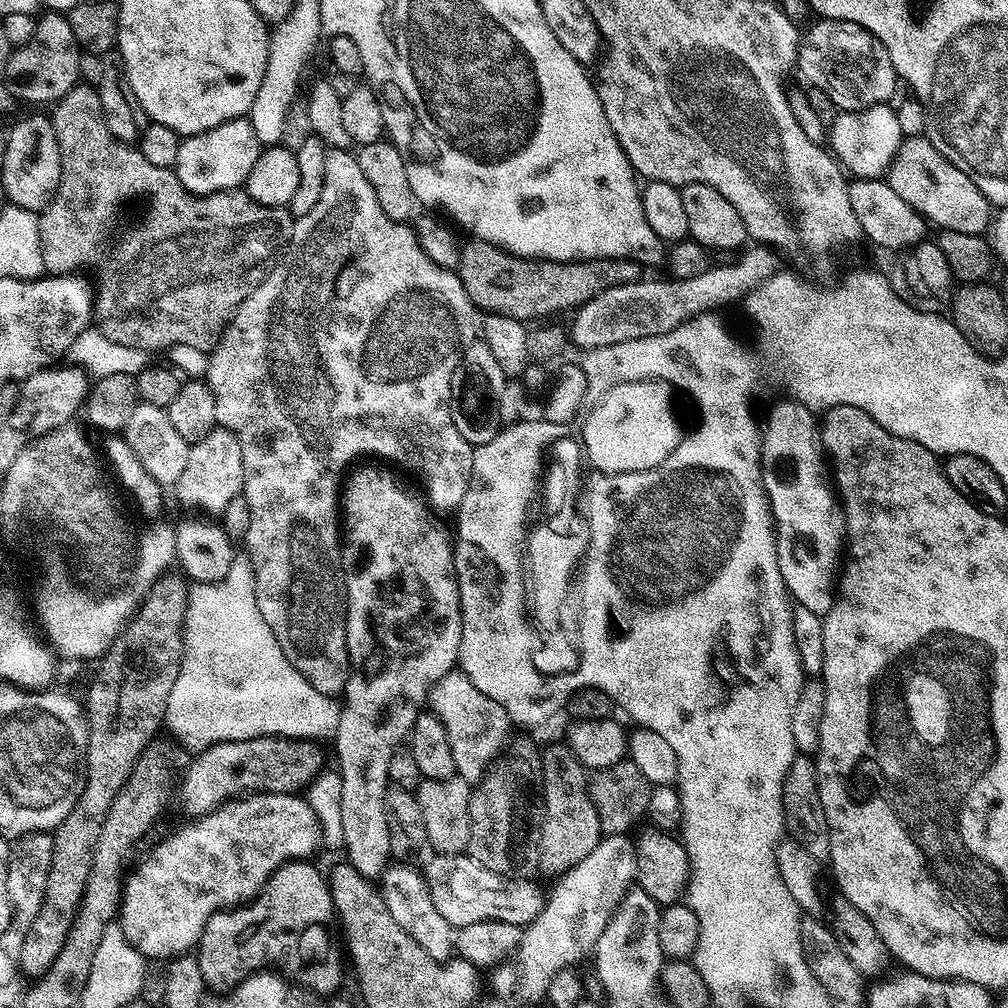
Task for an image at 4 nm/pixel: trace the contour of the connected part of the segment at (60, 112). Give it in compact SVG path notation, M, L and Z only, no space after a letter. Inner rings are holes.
M87 82L75 84L57 100L50 119L58 138L62 174L54 198L39 213L45 273L66 276L79 273L79 268L92 268L96 275L94 324L110 342L134 346L146 354L163 348L171 350L174 346L194 346L211 353L238 306L264 281L270 265L291 240L292 213L287 208L262 206L244 190L205 196L188 192L173 169L153 166L142 158L139 147L123 144L110 134L102 114L100 93ZM131 200L148 200L144 204L144 217L134 221L117 238L116 248L112 248L116 219L124 204Z

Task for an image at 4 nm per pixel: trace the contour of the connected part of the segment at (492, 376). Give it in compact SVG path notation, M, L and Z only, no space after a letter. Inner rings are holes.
M473 339L465 347L452 375L452 399L454 401L452 421L458 434L462 434L466 442L470 442L473 446L485 444L502 431L500 395L505 383L506 377L502 366L498 366L498 358L494 358L490 346L486 346L483 339Z

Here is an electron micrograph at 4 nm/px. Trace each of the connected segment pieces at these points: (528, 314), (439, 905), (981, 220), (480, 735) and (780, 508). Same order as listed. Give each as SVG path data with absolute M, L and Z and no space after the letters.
M465 239L460 245L460 261L454 270L459 276L473 309L494 316L531 322L552 318L555 312L575 310L614 286L626 286L641 279L642 268L635 260L533 260L516 256L485 240Z
M436 854L433 857L433 860L422 868L422 875L428 881L430 898L434 898L438 914L442 914L442 918L446 918L446 922L450 922L453 929L479 920L501 920L527 926L544 909L545 893L543 891L540 893L539 886L532 884L536 882L531 879L505 880L504 877L494 874L494 870L486 870L486 866L482 866L474 857L467 854Z
M927 135L909 136L900 143L900 149L889 165L886 179L890 190L910 205L929 225L940 230L958 230L958 234L981 235L994 216L993 205L988 199L928 140Z
M459 670L449 672L439 684L432 686L426 704L429 711L443 722L457 775L468 783L477 783L507 741L508 728L511 729L512 723L505 708L482 694Z
M795 402L773 406L768 425L765 423L762 428L760 471L764 478L764 493L768 495L768 504L772 507L778 570L782 570L782 582L788 587L788 595L796 604L806 606L806 610L814 610L814 614L823 618L832 608L838 587L838 569L846 548L846 533L844 513L830 483L830 468L822 446L820 425L812 409Z

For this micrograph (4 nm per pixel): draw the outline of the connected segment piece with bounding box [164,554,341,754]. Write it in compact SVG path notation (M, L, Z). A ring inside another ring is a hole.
M237 555L233 559L230 571L226 574L226 578L222 578L222 582L217 584L192 584L187 589L187 593L188 604L184 610L184 653L180 659L178 678L174 678L174 690L170 690L168 701L164 707L164 724L166 728L172 731L173 738L182 747L189 748L190 753L196 754L201 751L202 746L234 742L240 739L258 738L256 732L259 732L261 736L279 737L284 737L287 732L310 732L314 738L321 738L327 732L328 735L335 733L338 726L338 718L340 717L341 705L339 704L332 708L333 697L314 690L314 686L310 686L310 682L306 682L306 678L302 678L299 670L288 661L286 654L282 654L282 646L278 646L274 630L270 630L270 626L266 626L266 618L262 618L262 610L258 610L254 570L252 569L252 561L247 555Z

